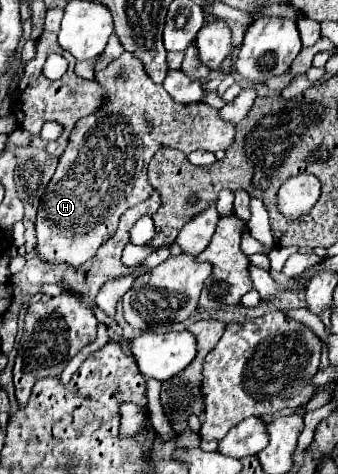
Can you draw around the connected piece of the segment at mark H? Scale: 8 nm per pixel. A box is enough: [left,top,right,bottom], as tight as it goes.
[36,53,234,267]

